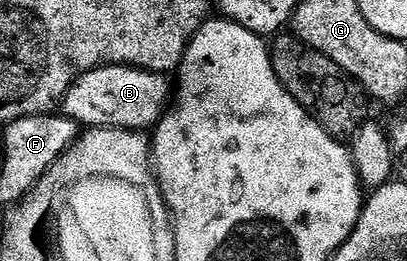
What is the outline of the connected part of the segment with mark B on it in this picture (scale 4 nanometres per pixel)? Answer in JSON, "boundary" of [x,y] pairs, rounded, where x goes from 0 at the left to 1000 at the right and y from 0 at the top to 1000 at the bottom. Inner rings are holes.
{"boundary":[[[248,249],[187,295],[150,391],[152,444],[194,487],[361,502],[400,460],[425,372],[425,326],[398,280],[366,280],[324,249]]]}

